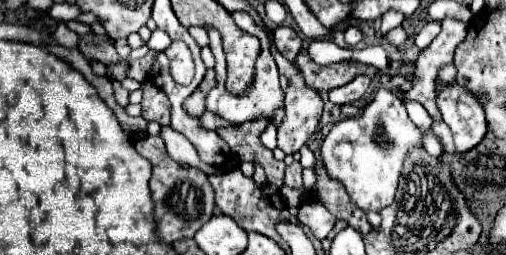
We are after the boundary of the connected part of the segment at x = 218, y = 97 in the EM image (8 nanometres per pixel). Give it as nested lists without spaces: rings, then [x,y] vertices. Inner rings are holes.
[[[250,18],[250,34],[258,36],[260,42],[262,42],[262,52],[260,52],[260,58],[256,62],[256,76],[254,76],[254,82],[252,82],[252,88],[248,92],[244,92],[244,96],[232,96],[226,88],[224,88],[224,78],[226,78],[226,62],[224,58],[216,58],[216,78],[218,78],[218,84],[208,92],[206,96],[206,110],[212,110],[216,112],[218,116],[222,116],[224,120],[232,122],[232,124],[242,124],[246,120],[254,120],[254,118],[260,118],[260,116],[266,116],[266,118],[272,118],[274,116],[274,110],[282,104],[284,100],[284,92],[280,88],[280,82],[278,82],[278,66],[272,58],[272,52],[270,52],[270,28],[268,26],[260,26],[256,24],[252,18]]]

